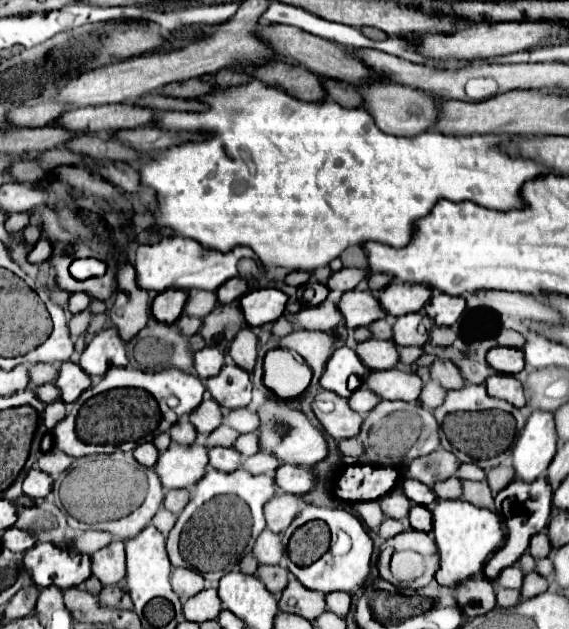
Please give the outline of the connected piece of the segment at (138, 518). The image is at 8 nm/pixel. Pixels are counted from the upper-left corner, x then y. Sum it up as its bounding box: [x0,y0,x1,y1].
[69,469,165,541]

